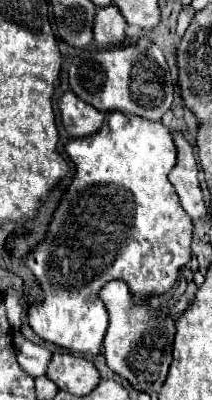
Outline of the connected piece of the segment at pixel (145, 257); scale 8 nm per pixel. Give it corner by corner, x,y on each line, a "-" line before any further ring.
113,111
113,113
107,113
105,117
105,123
101,127
99,133
91,135
91,137
83,137
83,139
71,139
65,147
67,155
73,159
75,167
77,167
77,175
73,179
73,183
69,185
65,197
59,201
59,207
53,215
53,221
49,225
49,233
47,233
47,239
35,247
35,251
27,257
27,265
29,269
35,273
35,277
39,279
41,287
43,287
43,299
41,303
37,303
35,307
31,307
29,311
29,325
31,329
47,343
53,343
53,345
59,345
59,347
65,347
67,351
71,353
81,353
81,355
97,355
101,351
101,345
103,345
103,337
105,337
105,331
107,331
107,311
105,311
105,305
99,301
99,289
111,281
111,279
125,279
133,291
133,295
137,295
139,299
141,297
151,297
151,295
163,295
167,293
177,277
179,277
179,269
191,259
191,237
193,237
193,221
189,219
189,215
183,211
181,203
179,203
179,197
169,181
169,173
173,171
175,163
177,163
177,147
175,147
175,141
173,141
173,133
171,129
167,129
163,123
159,121
149,121
149,119
143,119
143,117
137,117
137,115
127,115
127,113
121,113
121,111

